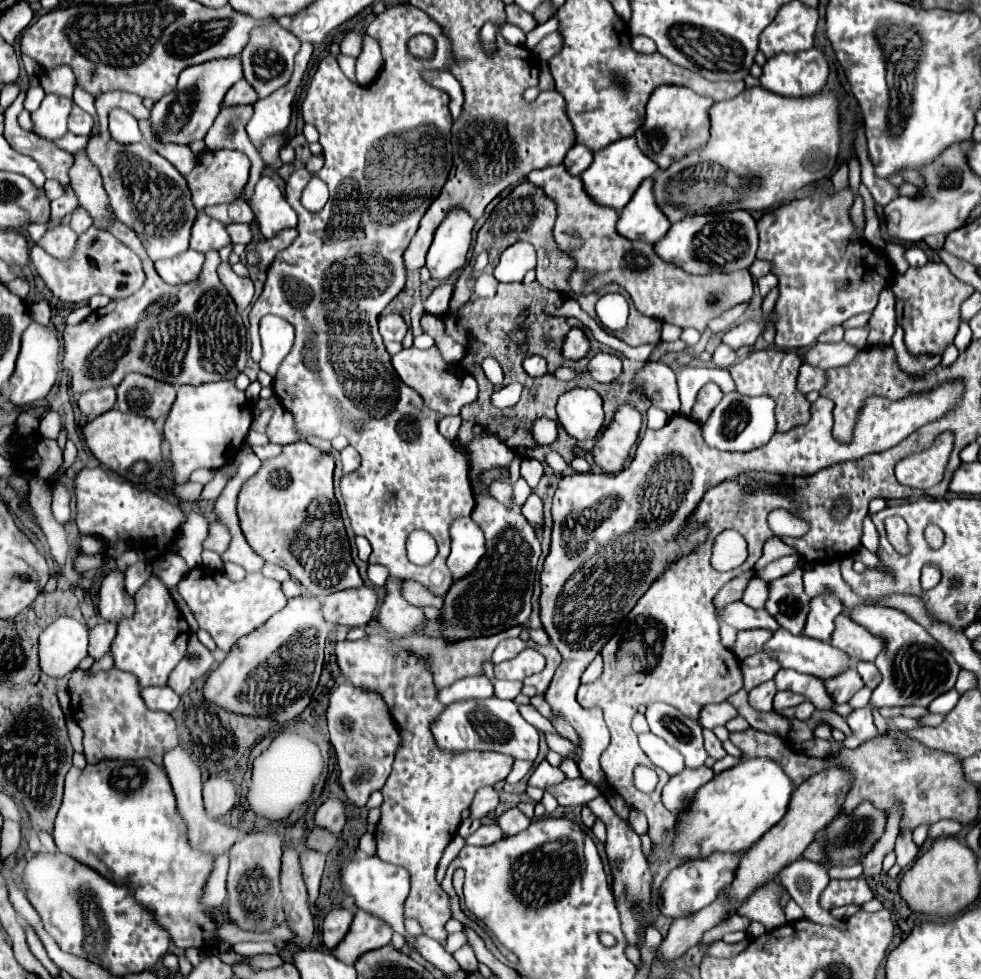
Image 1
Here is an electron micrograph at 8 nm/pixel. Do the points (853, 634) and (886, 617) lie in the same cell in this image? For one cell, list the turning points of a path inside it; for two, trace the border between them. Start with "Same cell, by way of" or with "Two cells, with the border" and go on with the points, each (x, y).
Two cells, with the border (844, 612), (847, 617), (850, 617), (850, 620), (862, 625), (868, 632), (874, 633), (874, 636), (878, 636), (878, 638), (884, 641), (882, 651)

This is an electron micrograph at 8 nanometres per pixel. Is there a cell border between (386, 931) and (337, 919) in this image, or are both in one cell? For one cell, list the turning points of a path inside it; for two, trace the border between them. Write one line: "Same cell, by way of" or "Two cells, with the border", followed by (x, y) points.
Two cells, with the border (331, 952), (349, 932), (355, 910)

